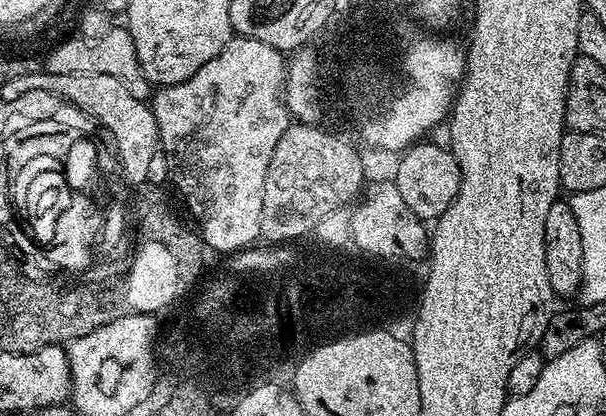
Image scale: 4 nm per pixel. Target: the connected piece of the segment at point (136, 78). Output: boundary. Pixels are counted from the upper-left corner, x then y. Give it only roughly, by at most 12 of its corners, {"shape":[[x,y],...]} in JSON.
{"shape":[[128,27],[80,34],[49,48],[51,74],[111,74],[135,98],[155,88]]}

